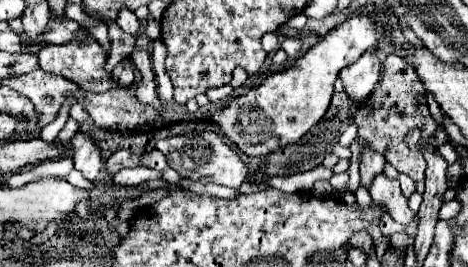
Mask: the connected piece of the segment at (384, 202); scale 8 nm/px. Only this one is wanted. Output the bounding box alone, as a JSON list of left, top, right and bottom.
[370,175,416,235]

